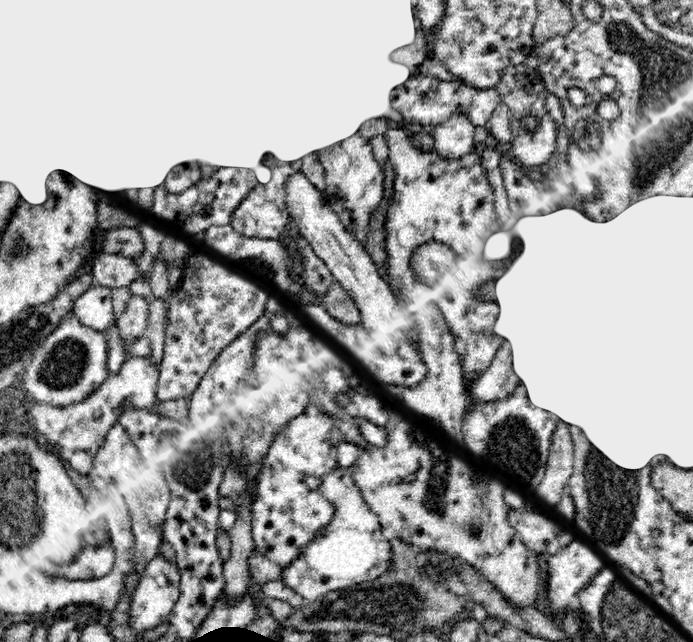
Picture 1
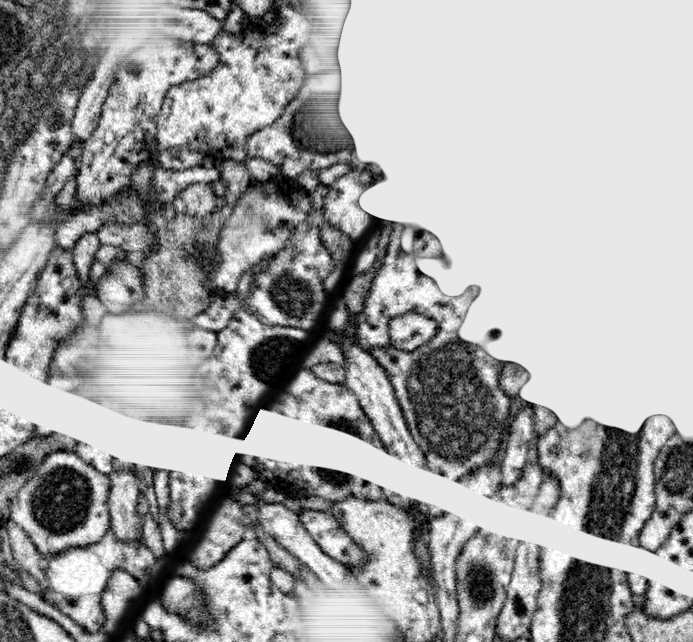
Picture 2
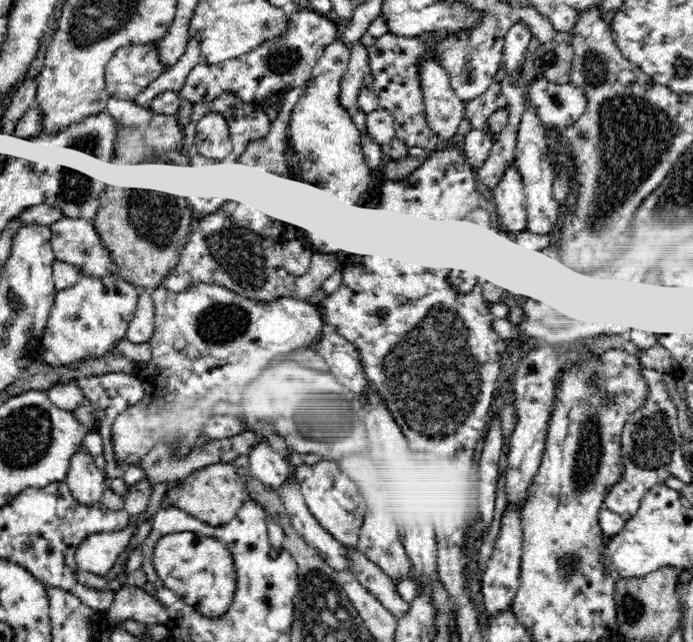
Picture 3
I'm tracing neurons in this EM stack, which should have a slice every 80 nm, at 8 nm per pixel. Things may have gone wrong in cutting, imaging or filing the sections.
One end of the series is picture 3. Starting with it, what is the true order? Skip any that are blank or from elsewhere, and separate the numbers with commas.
3, 2, 1

